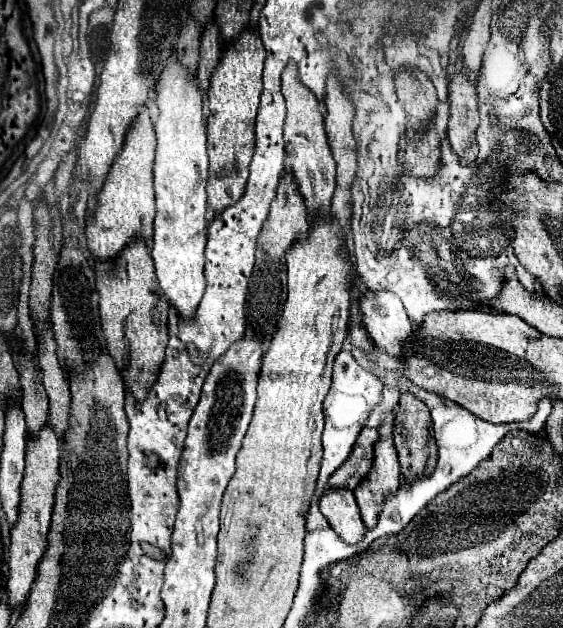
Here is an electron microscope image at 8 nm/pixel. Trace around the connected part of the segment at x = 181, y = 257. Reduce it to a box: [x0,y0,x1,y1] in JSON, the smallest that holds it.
[152,52,206,320]

